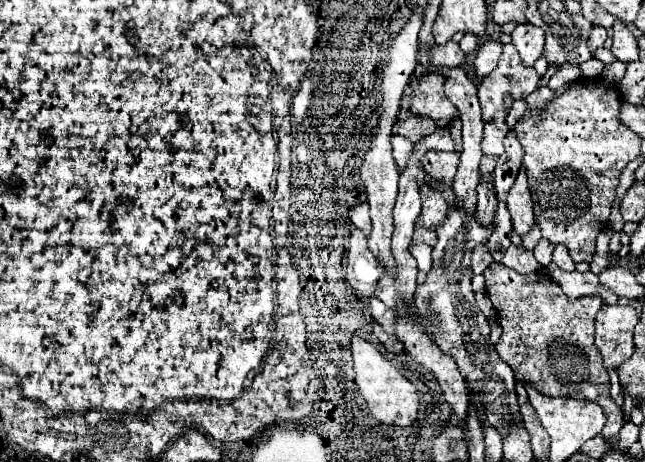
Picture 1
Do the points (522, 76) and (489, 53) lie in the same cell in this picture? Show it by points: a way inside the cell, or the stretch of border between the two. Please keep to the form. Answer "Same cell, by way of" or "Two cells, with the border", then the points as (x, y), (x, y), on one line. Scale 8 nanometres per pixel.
Two cells, with the border (478, 84), (497, 67), (502, 53), (502, 45)

